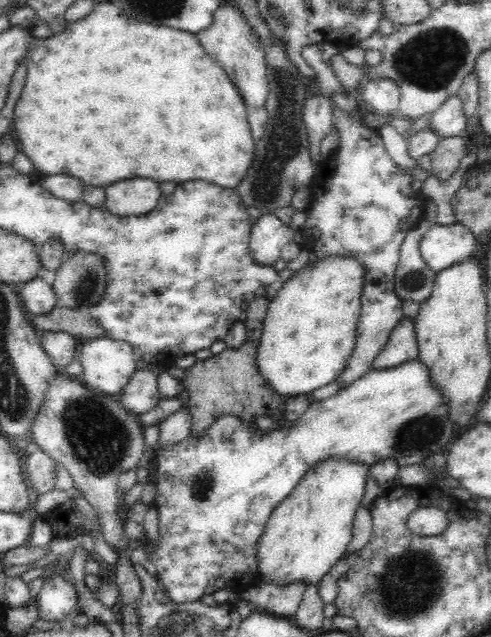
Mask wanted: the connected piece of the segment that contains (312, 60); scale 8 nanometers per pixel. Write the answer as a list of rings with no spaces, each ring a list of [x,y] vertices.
[[[331,42],[320,43],[320,45],[306,45],[302,47],[302,57],[310,67],[314,68],[319,82],[324,86],[323,96],[329,96],[332,92],[346,95],[346,89],[340,84],[333,71],[332,57],[338,50]]]

